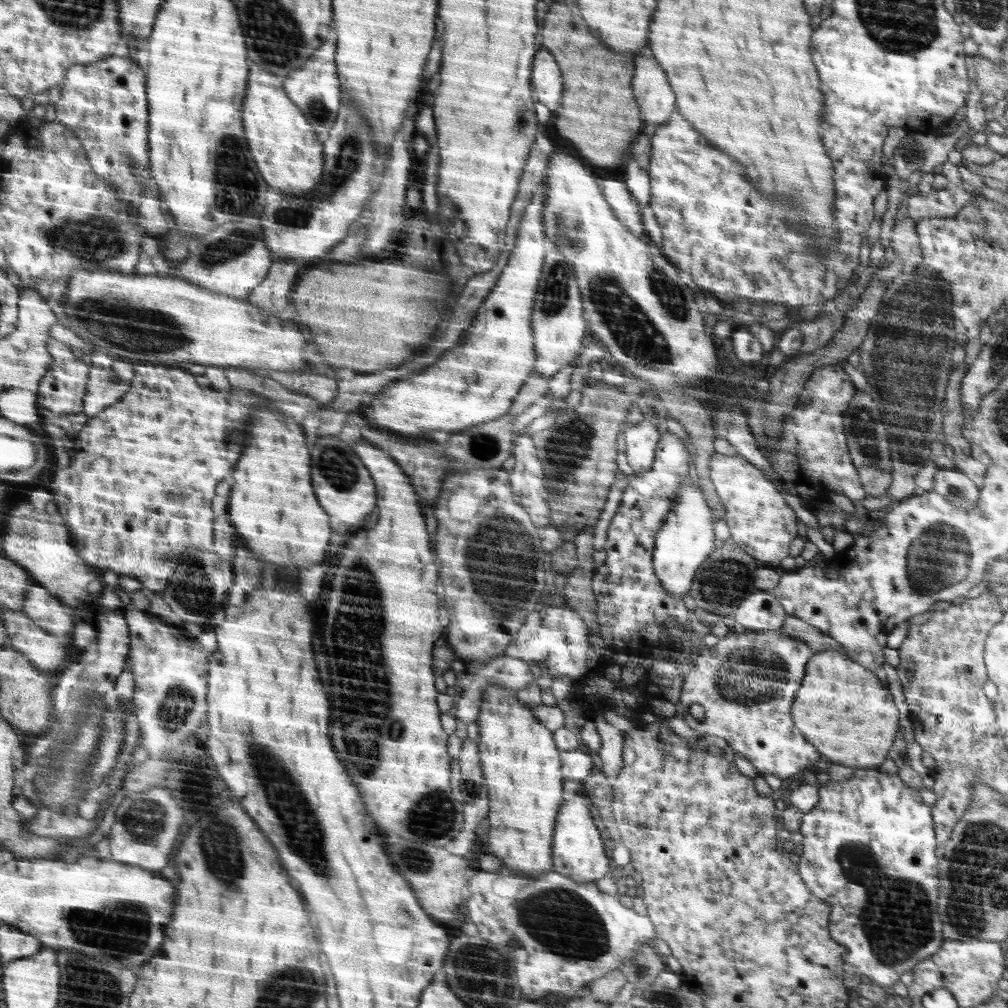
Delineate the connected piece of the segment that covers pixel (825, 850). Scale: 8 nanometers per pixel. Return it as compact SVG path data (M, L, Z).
M862 768L862 770L854 770L854 776L850 780L834 782L830 779L826 785L819 785L819 803L810 812L804 813L798 830L803 835L801 842L803 854L798 858L800 877L804 876L804 880L808 880L808 888L812 888L812 892L816 892L818 898L832 904L832 940L844 948L844 957L848 964L851 964L860 974L868 976L875 983L888 986L889 990L892 984L898 982L898 978L902 974L906 974L908 970L913 970L919 963L938 952L946 939L942 935L942 920L938 915L939 862L936 858L936 846L938 844L936 844L937 838L934 838L933 814L934 810L930 810L930 806L922 802L920 792L914 788L908 788L898 774L889 776L883 770Z

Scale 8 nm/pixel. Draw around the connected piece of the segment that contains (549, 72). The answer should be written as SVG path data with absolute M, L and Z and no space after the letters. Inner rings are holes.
M540 48L540 56L536 56L536 72L532 72L532 84L536 84L536 100L546 104L550 110L560 106L562 96L562 76L554 62L554 56Z

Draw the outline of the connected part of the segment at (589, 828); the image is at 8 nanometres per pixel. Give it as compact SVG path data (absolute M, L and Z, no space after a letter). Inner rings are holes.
M578 792L568 802L564 803L564 806L560 807L559 812L560 824L556 824L554 834L553 870L572 878L574 881L598 881L598 878L602 878L608 872L610 860L608 860L608 856L604 852L600 832L598 832L592 816L590 816L588 802L586 802L584 794Z

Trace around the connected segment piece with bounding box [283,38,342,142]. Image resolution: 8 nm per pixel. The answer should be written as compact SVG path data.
M334 38L328 40L328 44L324 44L324 48L320 48L320 52L316 52L316 56L312 60L308 60L308 64L304 63L302 68L292 72L292 76L283 78L283 88L287 91L287 95L299 105L320 142L329 138L337 113L340 111L342 88L340 76L338 76L338 65L334 66L334 46L336 46Z

